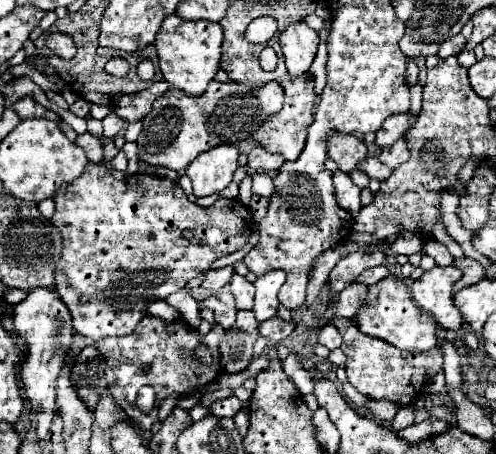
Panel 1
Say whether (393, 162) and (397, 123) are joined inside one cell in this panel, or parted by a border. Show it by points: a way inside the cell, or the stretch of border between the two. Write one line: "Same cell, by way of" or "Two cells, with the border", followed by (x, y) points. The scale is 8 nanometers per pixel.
Two cells, with the border (380, 149), (387, 148), (388, 146), (395, 144), (399, 140), (404, 140)

